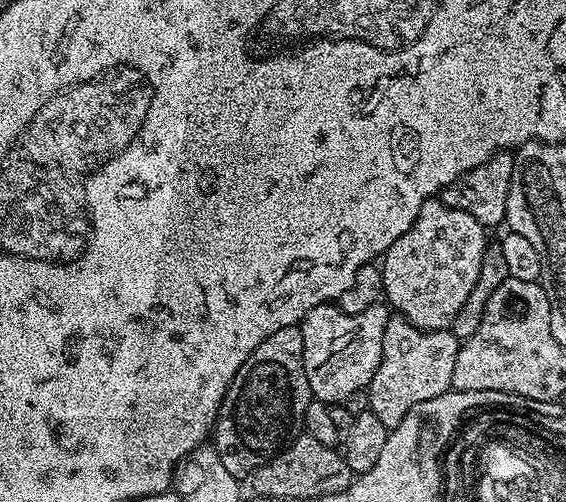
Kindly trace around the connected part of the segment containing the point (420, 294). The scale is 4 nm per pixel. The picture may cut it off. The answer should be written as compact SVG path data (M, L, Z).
M439 199L427 201L410 231L394 239L382 258L387 304L419 329L451 330L458 311L478 283L484 250L490 244L484 234L485 225L473 215L444 206Z

